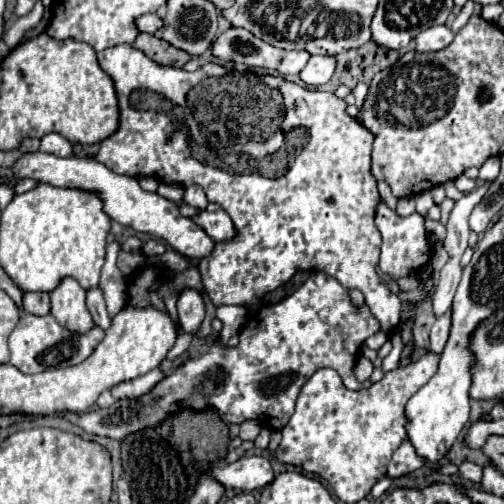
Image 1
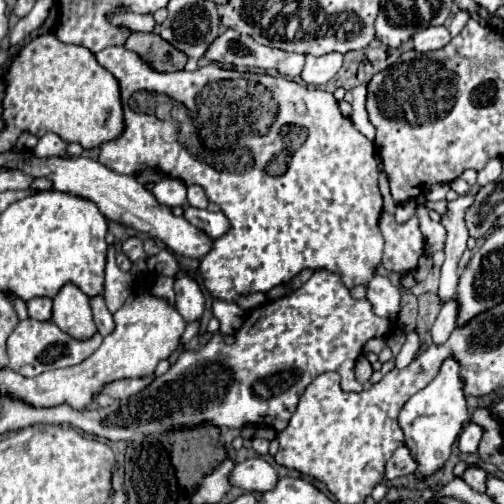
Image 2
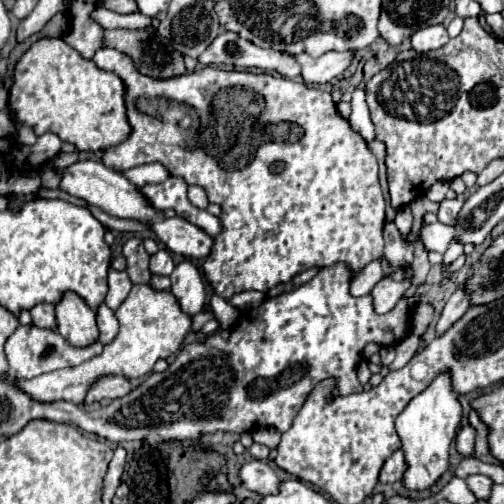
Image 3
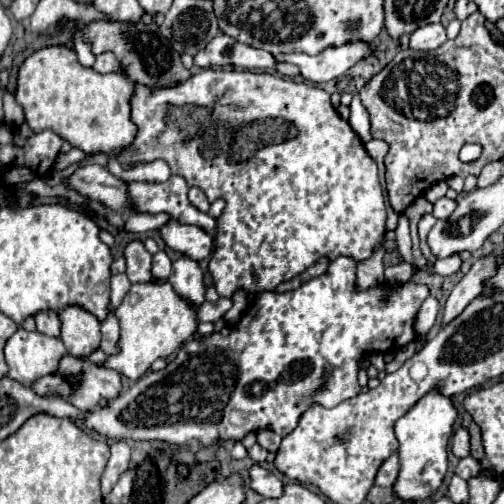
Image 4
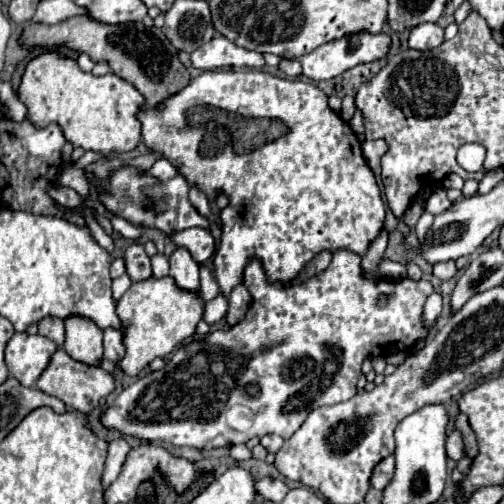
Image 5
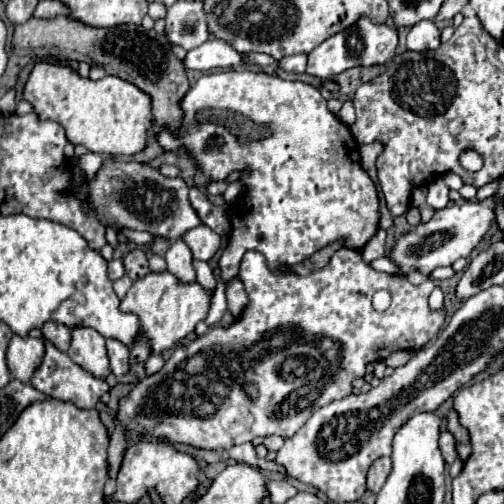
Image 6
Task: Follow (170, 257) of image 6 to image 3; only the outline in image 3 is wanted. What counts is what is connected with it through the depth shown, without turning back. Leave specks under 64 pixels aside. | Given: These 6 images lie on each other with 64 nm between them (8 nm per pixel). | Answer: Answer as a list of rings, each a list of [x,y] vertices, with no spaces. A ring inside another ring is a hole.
[[[184,260],[174,268],[170,280],[172,280],[170,292],[176,296],[182,312],[188,316],[196,316],[198,312],[202,312],[206,294],[198,268],[192,262]]]

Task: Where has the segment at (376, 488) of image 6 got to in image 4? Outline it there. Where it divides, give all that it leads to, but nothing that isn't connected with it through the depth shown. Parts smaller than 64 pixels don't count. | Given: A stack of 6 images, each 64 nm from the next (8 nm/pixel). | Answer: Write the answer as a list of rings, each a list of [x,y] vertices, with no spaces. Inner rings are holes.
[[[394,452],[378,470],[378,476],[376,476],[376,484],[378,486],[392,486],[396,482],[396,476],[400,472],[400,464],[398,464],[398,454]]]

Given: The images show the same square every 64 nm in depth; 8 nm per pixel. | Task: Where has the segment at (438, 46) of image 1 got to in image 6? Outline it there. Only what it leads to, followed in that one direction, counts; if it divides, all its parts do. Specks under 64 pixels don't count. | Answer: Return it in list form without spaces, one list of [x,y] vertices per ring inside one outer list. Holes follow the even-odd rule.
[[[418,22],[416,26],[410,28],[408,40],[406,40],[408,50],[434,50],[440,46],[440,28],[434,22]]]

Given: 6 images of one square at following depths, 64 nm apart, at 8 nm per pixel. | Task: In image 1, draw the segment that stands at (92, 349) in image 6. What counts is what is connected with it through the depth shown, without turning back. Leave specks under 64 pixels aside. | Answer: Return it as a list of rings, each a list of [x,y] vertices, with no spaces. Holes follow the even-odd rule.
[[[64,278],[50,292],[50,300],[52,300],[50,314],[58,320],[58,324],[62,324],[72,332],[88,332],[94,326],[94,322],[84,304],[84,298],[86,298],[86,290],[80,288],[76,280]]]

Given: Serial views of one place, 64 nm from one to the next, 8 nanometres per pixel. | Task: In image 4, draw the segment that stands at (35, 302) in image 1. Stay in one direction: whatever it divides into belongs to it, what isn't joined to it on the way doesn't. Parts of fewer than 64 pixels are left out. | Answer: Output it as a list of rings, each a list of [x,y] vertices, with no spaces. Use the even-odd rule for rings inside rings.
[[[48,310],[48,312],[36,312],[36,330],[46,334],[46,336],[58,336],[60,334],[60,320],[58,314]]]

